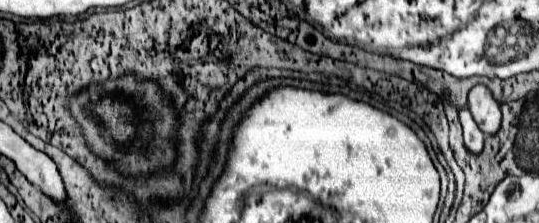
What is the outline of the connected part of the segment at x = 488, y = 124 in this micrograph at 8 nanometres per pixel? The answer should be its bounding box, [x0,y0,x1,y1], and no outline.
[468,84,500,134]

